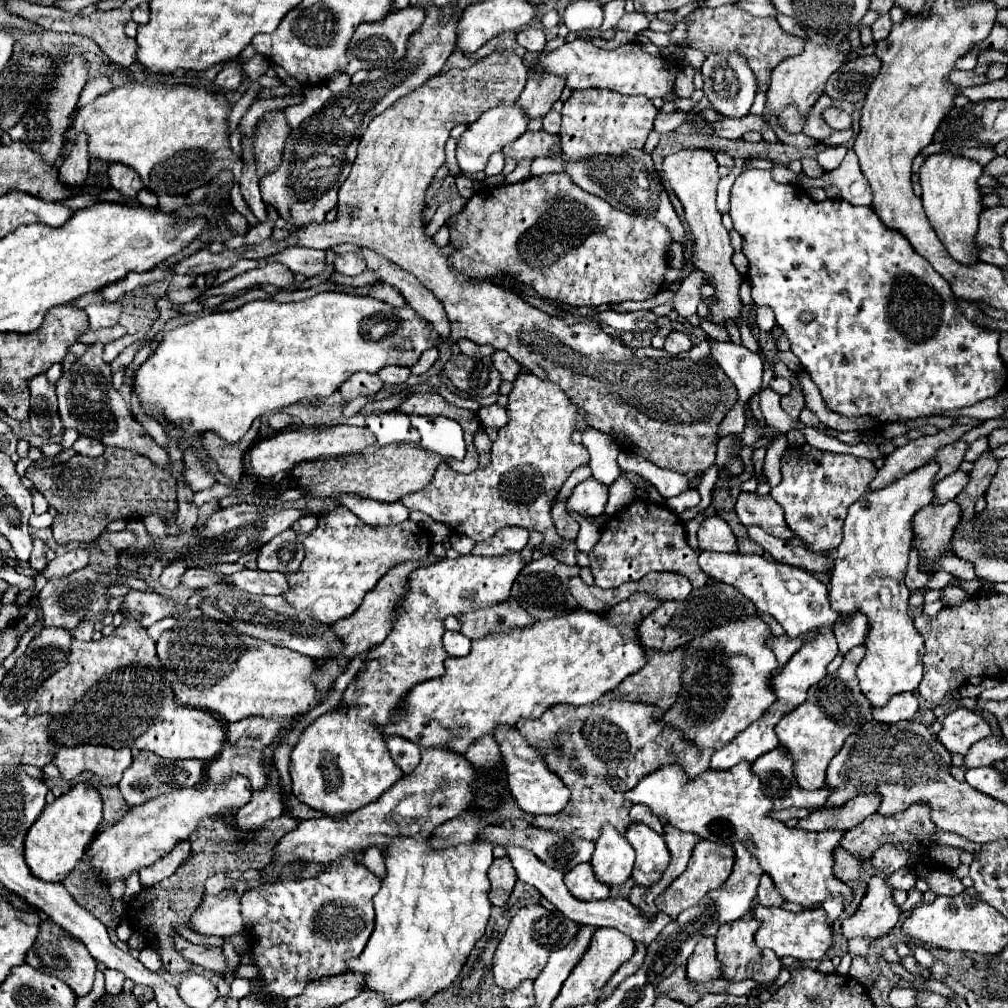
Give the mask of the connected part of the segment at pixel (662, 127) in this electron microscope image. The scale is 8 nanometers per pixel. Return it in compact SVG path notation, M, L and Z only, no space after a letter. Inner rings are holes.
M659 113L657 117L655 117L655 125L653 125L653 129L657 131L657 133L671 133L675 127L679 127L681 123L685 123L685 115L687 113Z

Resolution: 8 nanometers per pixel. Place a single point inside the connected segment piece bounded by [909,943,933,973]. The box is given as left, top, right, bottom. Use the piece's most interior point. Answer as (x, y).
(924, 958)

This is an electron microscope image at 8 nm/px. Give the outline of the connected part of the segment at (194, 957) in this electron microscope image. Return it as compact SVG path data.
M175 935L173 941L175 941L175 949L185 959L189 959L191 963L201 965L207 971L217 971L217 973L223 973L223 975L233 975L233 971L229 971L229 967L225 963L225 957L223 957L223 951L219 947L193 945L193 943L189 943L187 939L183 939L179 935Z

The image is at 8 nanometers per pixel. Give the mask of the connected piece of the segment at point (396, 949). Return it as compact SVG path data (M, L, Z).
M395 837L393 845L383 853L385 857L385 865L387 865L387 877L381 881L381 891L375 895L373 903L375 903L375 931L371 933L363 955L359 955L357 959L349 961L349 973L361 973L363 975L363 989L365 991L375 991L379 995L383 995L385 1005L397 1005L403 1001L413 1001L413 999L425 999L425 1003L435 997L437 993L445 991L461 973L471 949L475 947L475 943L483 937L487 921L489 921L489 911L491 911L491 901L489 901L489 879L487 879L487 871L493 863L493 847L489 843L471 843L471 845L457 845L455 849L431 849L427 841L415 841L411 837Z

